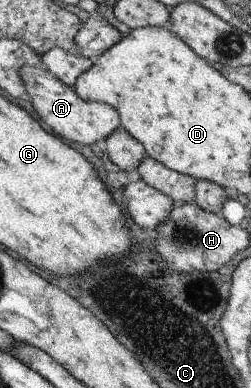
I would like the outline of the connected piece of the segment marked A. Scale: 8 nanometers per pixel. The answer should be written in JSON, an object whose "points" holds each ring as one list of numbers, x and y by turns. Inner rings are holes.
{"points":[[43,65,22,66,19,74,25,83,27,98,31,100,42,123,48,125,58,137,80,145,92,145,121,127,121,115,115,107,104,102,84,101,73,87,66,85]]}

